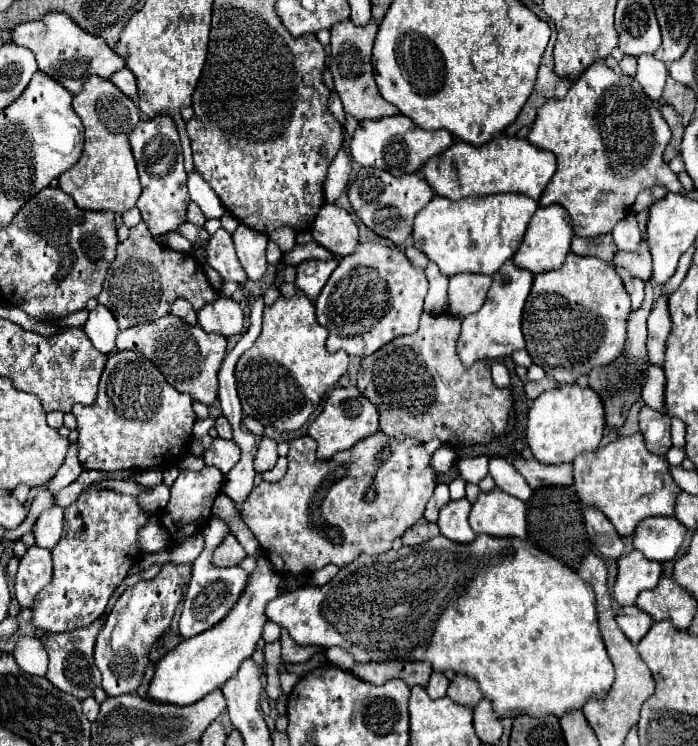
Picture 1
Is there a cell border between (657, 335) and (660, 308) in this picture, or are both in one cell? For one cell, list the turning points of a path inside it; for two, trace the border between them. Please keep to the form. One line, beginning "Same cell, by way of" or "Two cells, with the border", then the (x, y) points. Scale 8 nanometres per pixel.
Same cell, by way of (656, 322)

